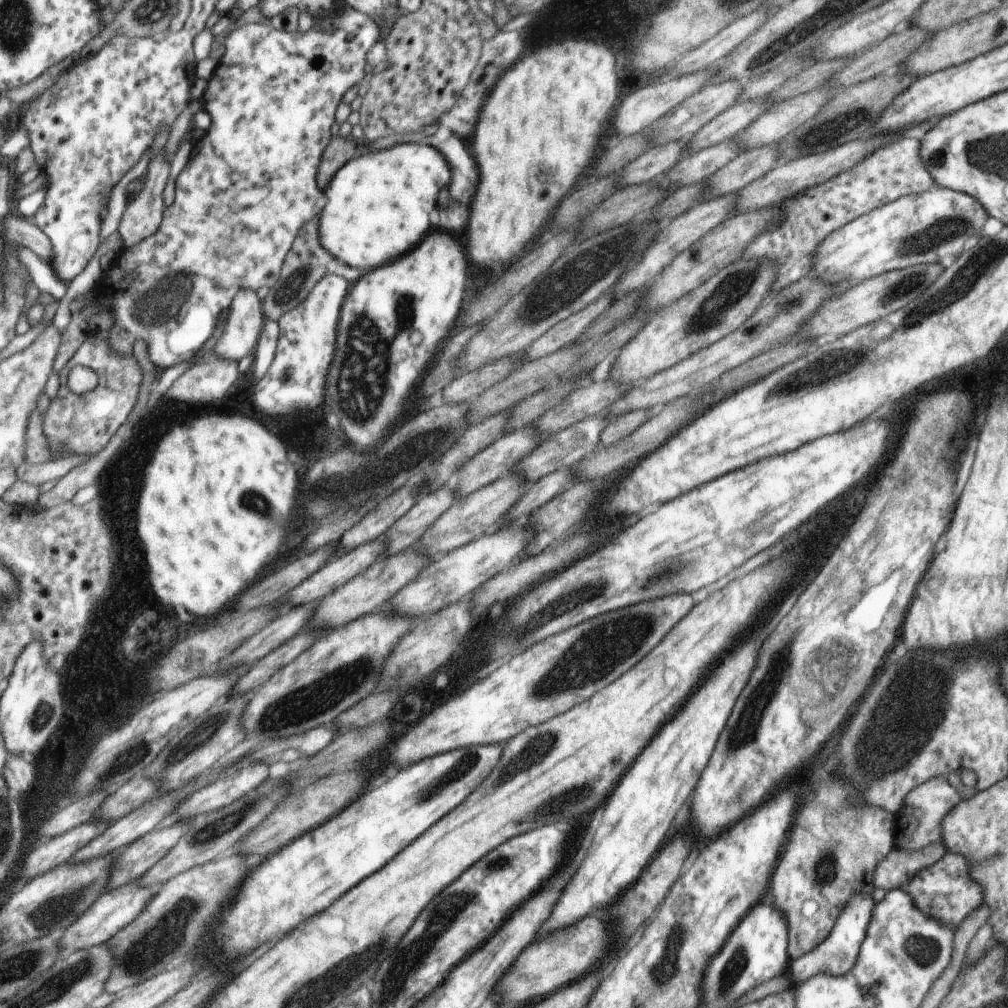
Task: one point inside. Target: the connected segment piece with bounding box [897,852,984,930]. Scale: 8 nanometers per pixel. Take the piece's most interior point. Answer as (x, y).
(946, 890)

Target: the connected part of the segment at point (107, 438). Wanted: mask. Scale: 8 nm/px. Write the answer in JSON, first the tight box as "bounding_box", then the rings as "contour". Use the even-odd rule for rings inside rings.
{"bounding_box":[41,332,143,458],"contour":[[[99,332],[87,337],[77,354],[59,372],[57,398],[50,402],[43,417],[41,430],[50,444],[52,454],[56,458],[80,454],[93,457],[101,454],[101,450],[105,450],[105,446],[113,442],[117,430],[131,421],[129,414],[133,410],[133,404],[137,402],[141,380],[143,370],[139,362],[132,354],[117,354],[110,346],[107,333]],[[76,366],[92,368],[99,377],[97,388],[85,396],[75,394],[68,387],[70,370]]]}

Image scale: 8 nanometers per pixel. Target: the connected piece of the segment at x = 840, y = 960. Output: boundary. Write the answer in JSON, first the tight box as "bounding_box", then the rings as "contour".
{"bounding_box":[785,891,873,984],"contour":[[[863,891],[852,894],[852,897],[848,898],[847,905],[844,905],[843,910],[836,918],[836,924],[832,926],[828,936],[808,953],[789,962],[785,972],[788,982],[797,984],[799,981],[807,980],[815,973],[829,973],[833,976],[846,973],[855,962],[861,941],[865,938],[873,905],[871,894]]]}

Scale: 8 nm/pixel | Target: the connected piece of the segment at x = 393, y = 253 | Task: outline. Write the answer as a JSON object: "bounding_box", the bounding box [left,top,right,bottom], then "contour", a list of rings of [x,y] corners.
{"bounding_box":[319,144,449,271],"contour":[[[394,144],[389,148],[383,148],[380,150],[369,151],[366,154],[361,154],[358,158],[349,159],[349,162],[340,168],[334,177],[330,180],[327,188],[324,191],[324,200],[319,208],[320,221],[319,221],[319,240],[320,243],[336,258],[343,260],[348,266],[359,270],[369,271],[370,269],[376,269],[377,267],[387,265],[389,262],[397,260],[397,258],[403,256],[415,248],[415,244],[419,242],[419,238],[427,232],[427,210],[435,206],[435,198],[439,194],[439,190],[443,186],[447,186],[449,182],[449,170],[447,170],[447,164],[445,160],[441,158],[441,155],[429,144]]]}

